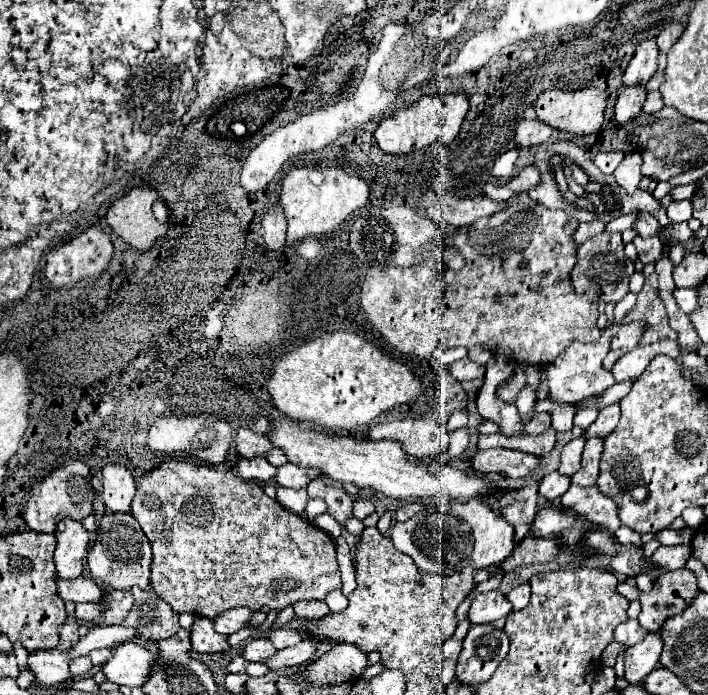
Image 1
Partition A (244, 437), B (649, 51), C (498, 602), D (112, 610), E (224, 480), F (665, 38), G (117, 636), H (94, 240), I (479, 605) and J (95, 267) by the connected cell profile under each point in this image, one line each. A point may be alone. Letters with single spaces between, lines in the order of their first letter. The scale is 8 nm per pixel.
A
B
C I
D
E
F
G
H J

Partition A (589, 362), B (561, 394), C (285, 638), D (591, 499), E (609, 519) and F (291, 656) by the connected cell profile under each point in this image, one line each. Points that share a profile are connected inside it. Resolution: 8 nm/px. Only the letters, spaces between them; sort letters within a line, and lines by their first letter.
A B
C
D E
F

